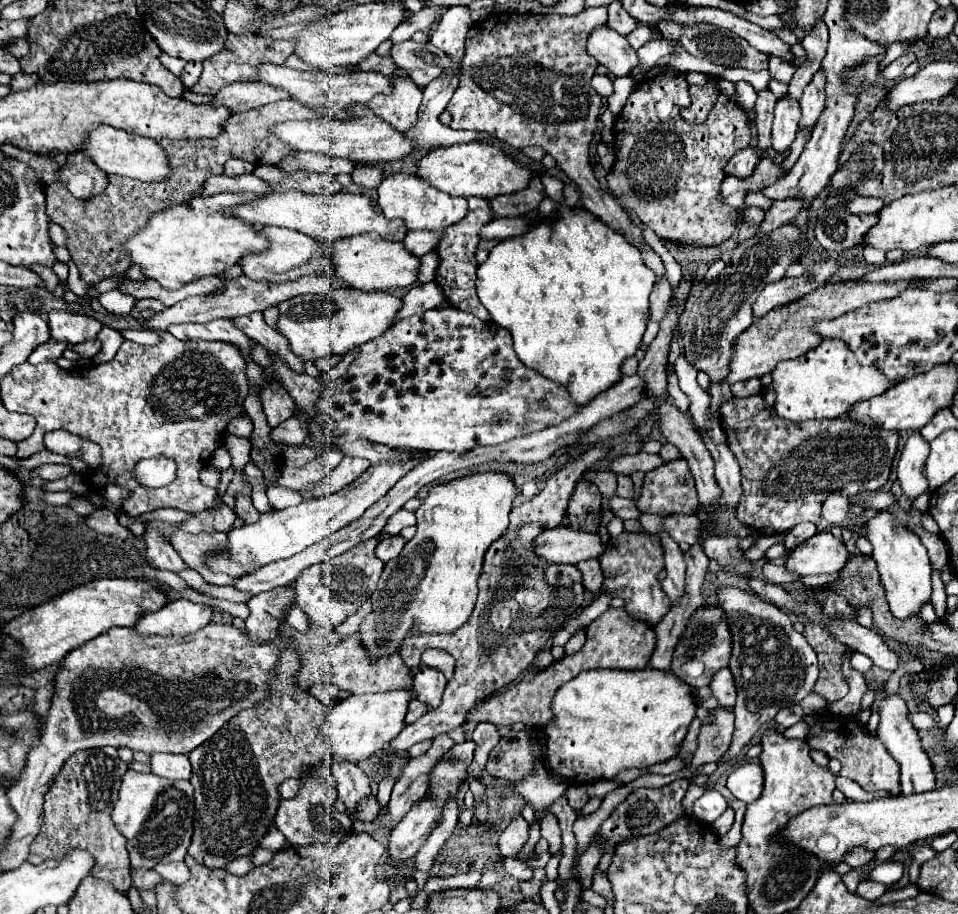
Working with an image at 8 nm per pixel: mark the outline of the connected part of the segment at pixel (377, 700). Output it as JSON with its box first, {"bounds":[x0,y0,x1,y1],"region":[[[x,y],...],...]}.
{"bounds":[322,689,412,761],"region":[[[398,689],[398,691],[384,691],[384,693],[368,693],[368,695],[350,695],[336,703],[326,723],[322,725],[322,735],[330,743],[328,757],[334,761],[362,761],[370,757],[374,751],[380,751],[402,731],[404,717],[408,711],[408,703],[412,699],[412,691]]]}

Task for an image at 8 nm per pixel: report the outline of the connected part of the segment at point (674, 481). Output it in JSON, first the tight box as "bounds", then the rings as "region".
{"bounds":[636,457,698,515],"region":[[[684,457],[664,463],[654,471],[648,471],[644,477],[644,485],[640,497],[636,501],[640,513],[658,513],[658,515],[696,515],[698,511],[698,497],[694,487],[694,477],[690,475],[688,463]]]}

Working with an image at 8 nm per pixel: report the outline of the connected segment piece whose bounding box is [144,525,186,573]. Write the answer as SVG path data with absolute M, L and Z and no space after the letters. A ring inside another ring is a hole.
M146 525L146 561L158 569L158 571L172 571L172 573L180 573L186 569L186 563L182 561L182 557L174 551L174 547L162 537L160 529L154 525Z

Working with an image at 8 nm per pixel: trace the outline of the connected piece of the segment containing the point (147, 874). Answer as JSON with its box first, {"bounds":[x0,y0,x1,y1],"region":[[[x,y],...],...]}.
{"bounds":[132,871,156,889],"region":[[[132,871],[132,885],[136,889],[154,889],[156,871]]]}

